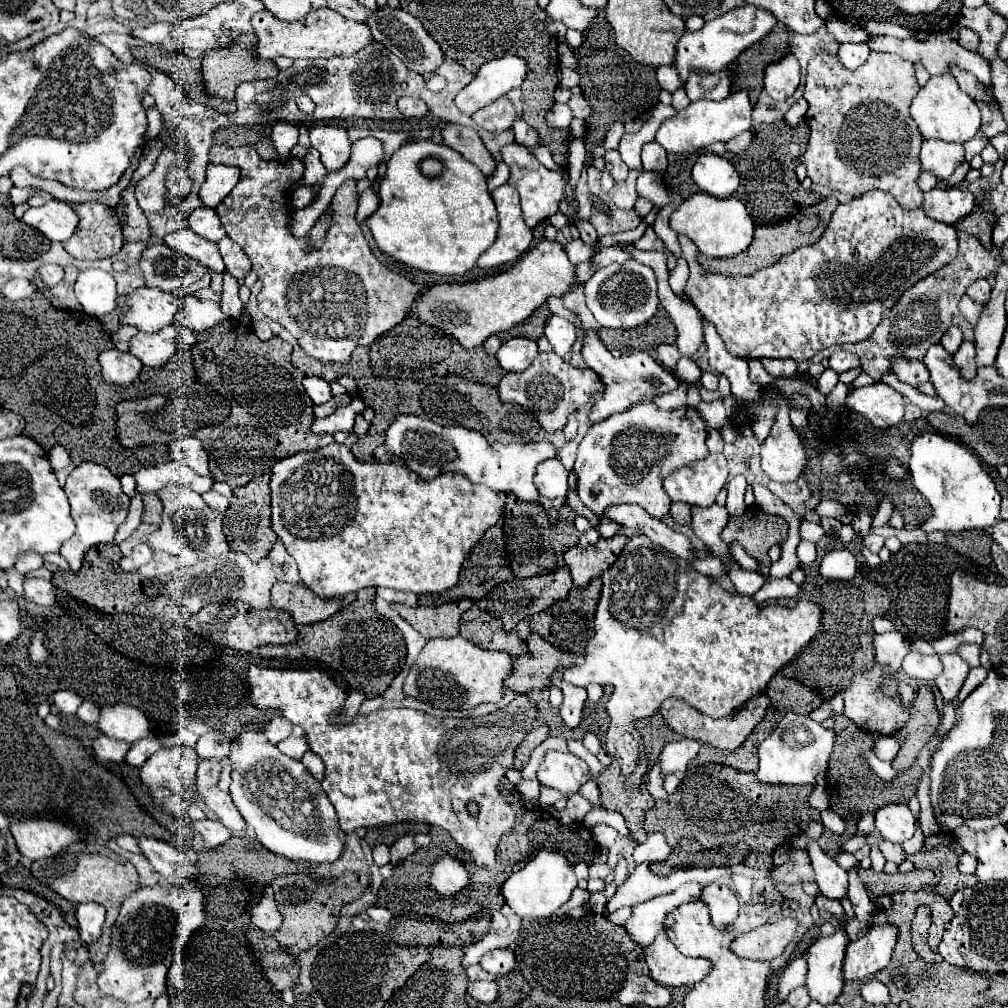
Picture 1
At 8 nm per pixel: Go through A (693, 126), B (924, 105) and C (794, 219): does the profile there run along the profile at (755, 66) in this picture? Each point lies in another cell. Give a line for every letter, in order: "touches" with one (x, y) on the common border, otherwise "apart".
A: touches (747, 92)
B: apart
C: apart

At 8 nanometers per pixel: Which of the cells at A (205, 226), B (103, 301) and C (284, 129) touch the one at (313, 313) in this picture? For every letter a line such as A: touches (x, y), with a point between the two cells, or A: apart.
A: touches (221, 221)
B: apart
C: touches (284, 162)

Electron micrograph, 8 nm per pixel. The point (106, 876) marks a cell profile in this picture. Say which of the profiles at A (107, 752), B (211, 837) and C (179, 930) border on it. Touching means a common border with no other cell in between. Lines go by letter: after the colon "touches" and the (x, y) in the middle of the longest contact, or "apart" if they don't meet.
A: apart
B: apart
C: touches (114, 922)

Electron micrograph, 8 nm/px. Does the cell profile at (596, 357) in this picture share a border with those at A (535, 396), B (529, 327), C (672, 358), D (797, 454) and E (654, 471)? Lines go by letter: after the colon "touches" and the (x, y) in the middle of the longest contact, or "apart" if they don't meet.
A: touches (598, 378)
B: apart
C: touches (664, 366)
D: apart
E: touches (621, 412)

